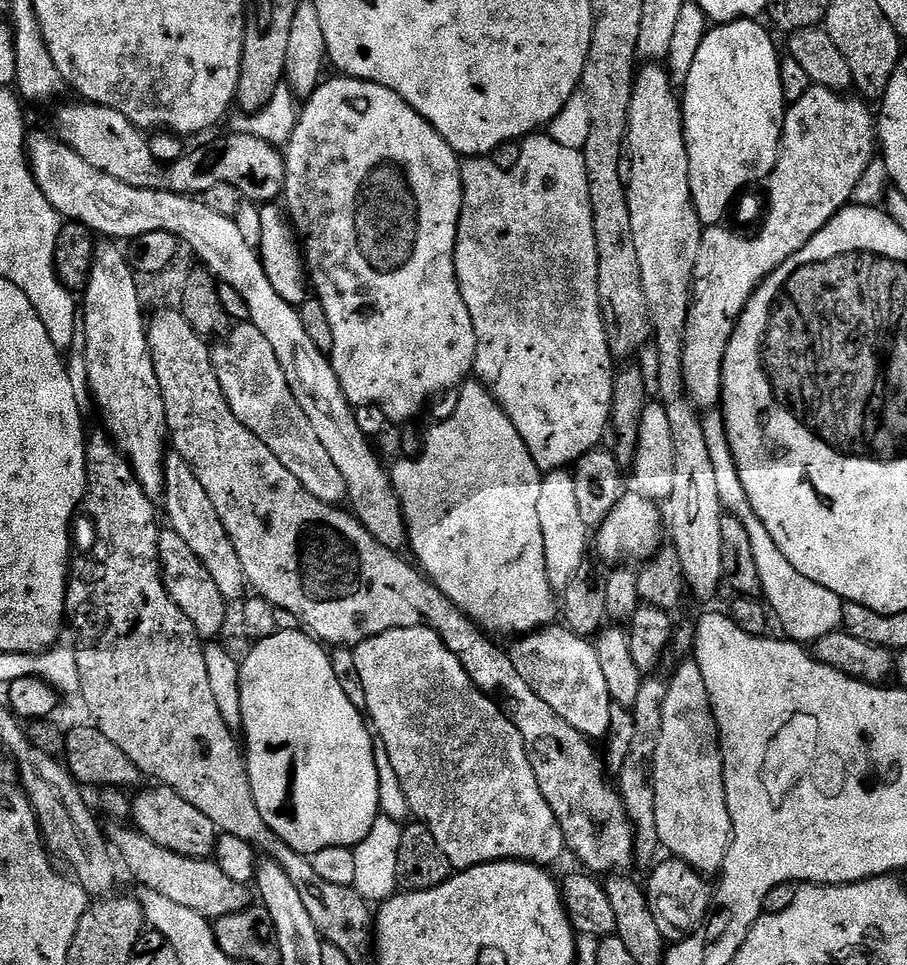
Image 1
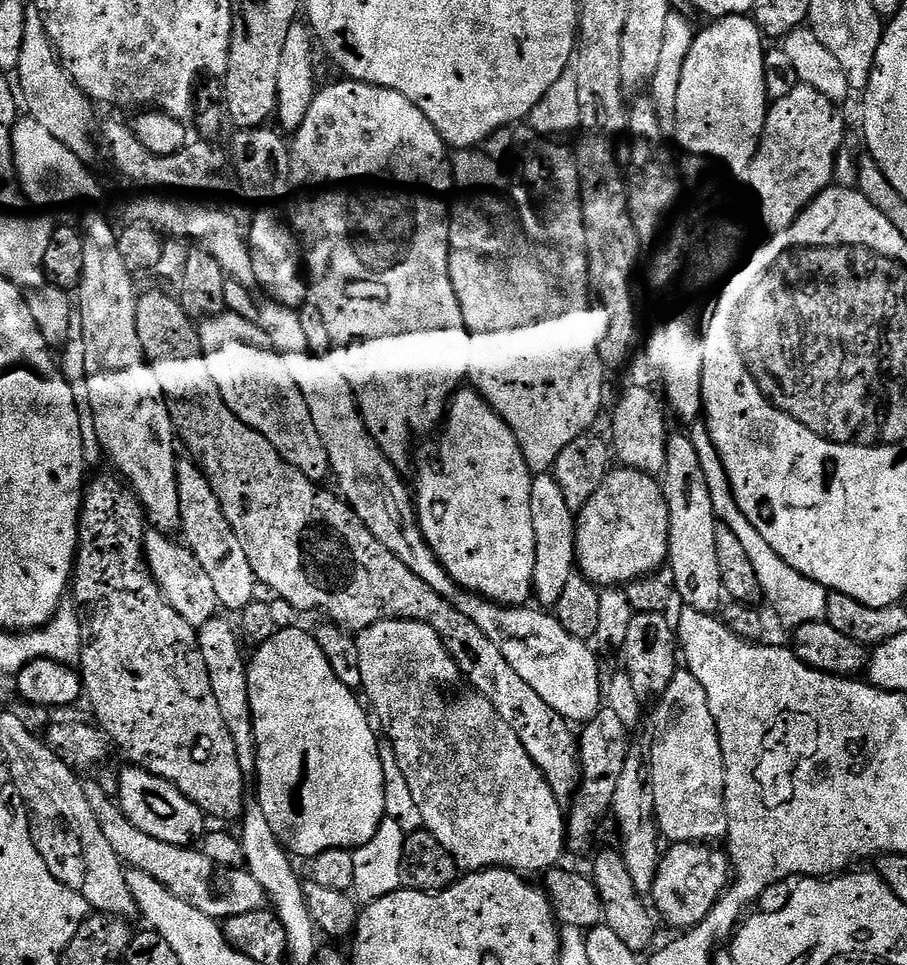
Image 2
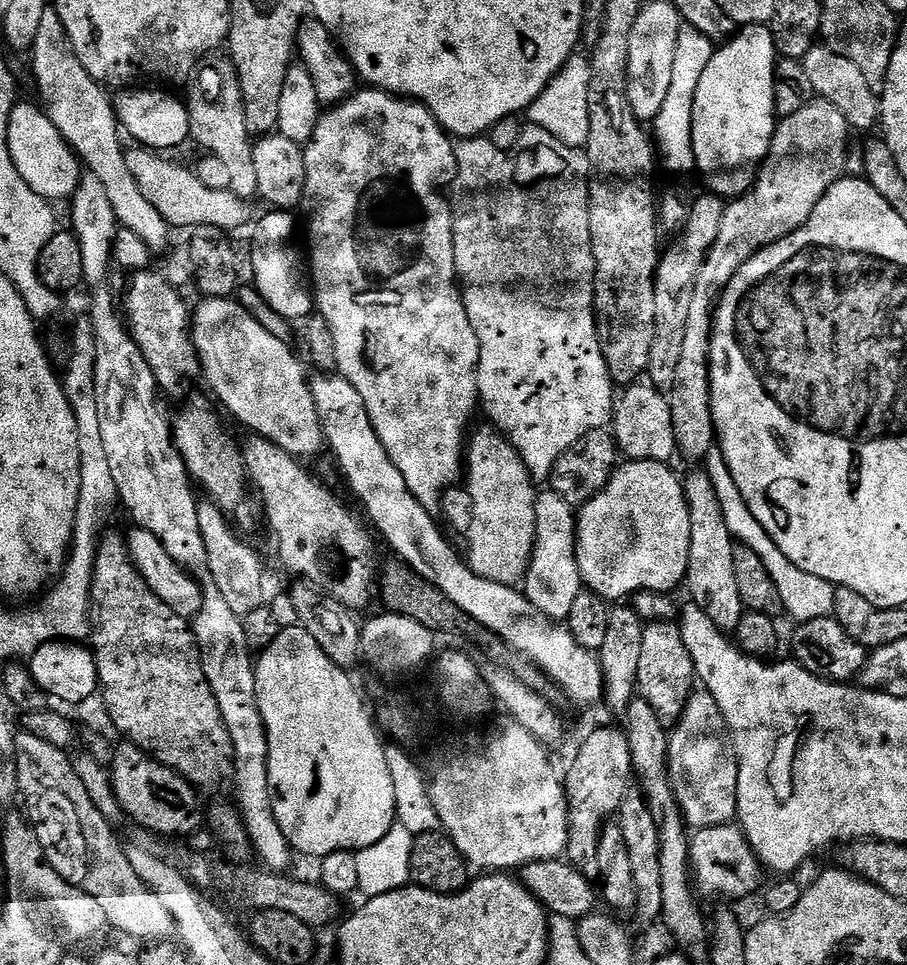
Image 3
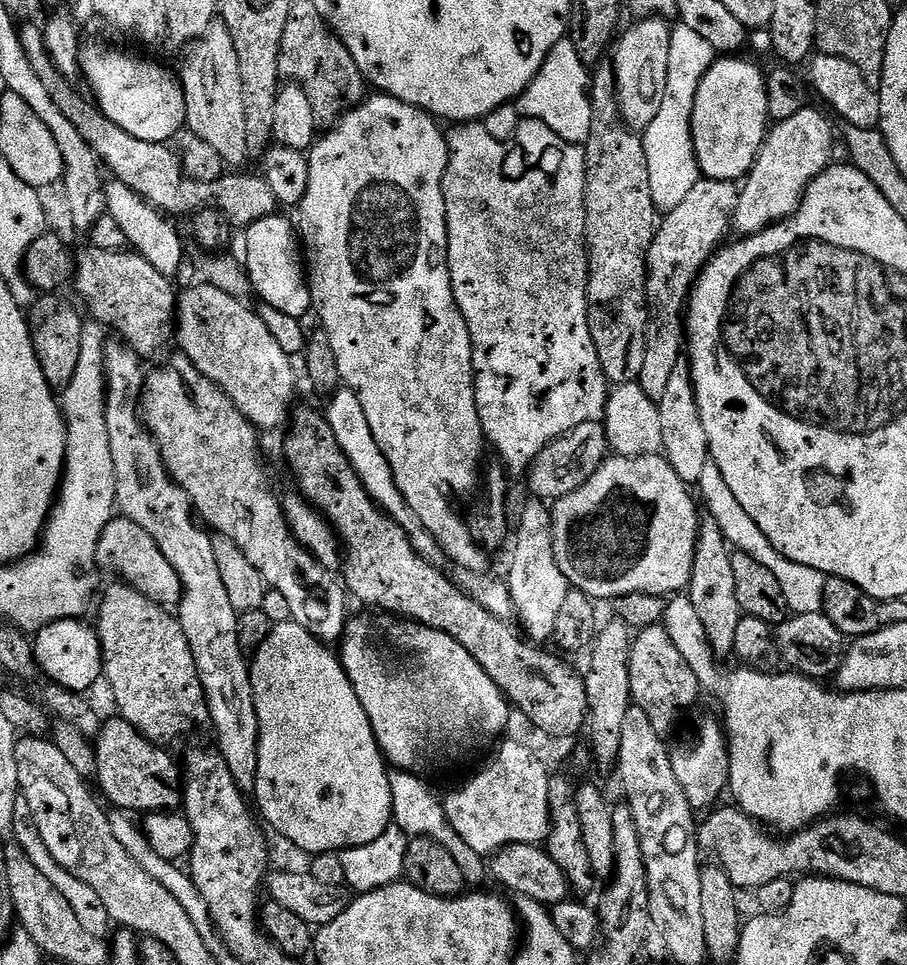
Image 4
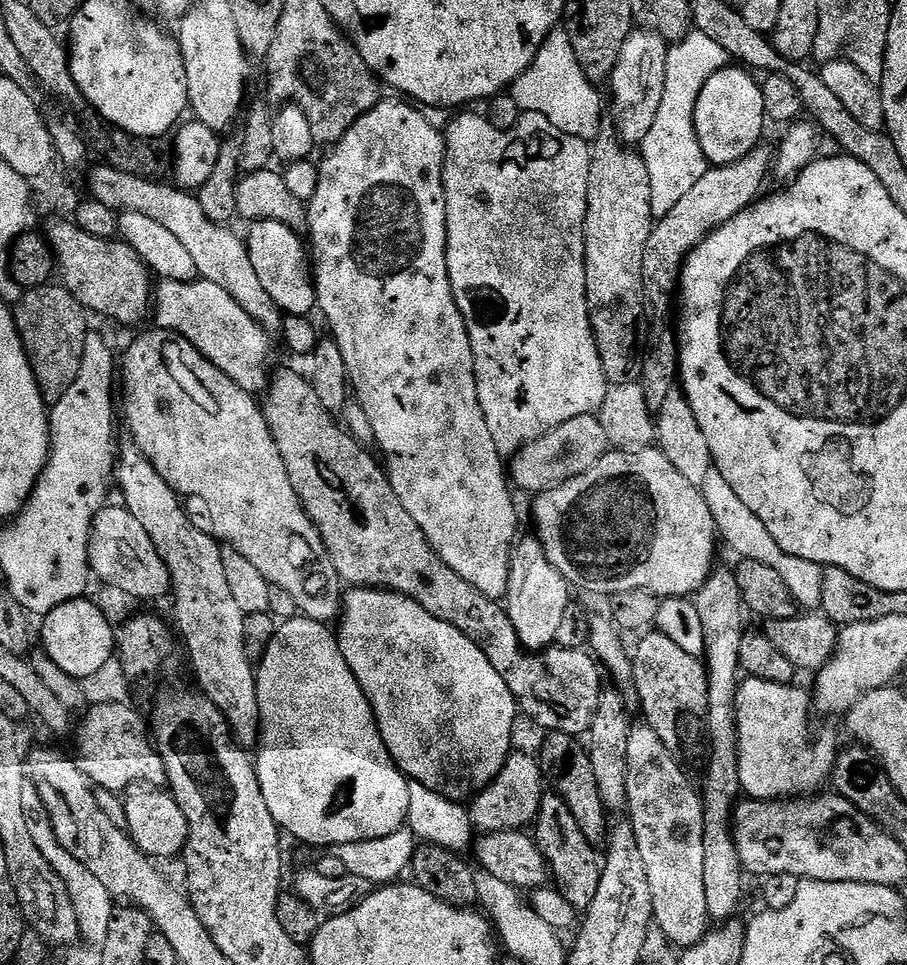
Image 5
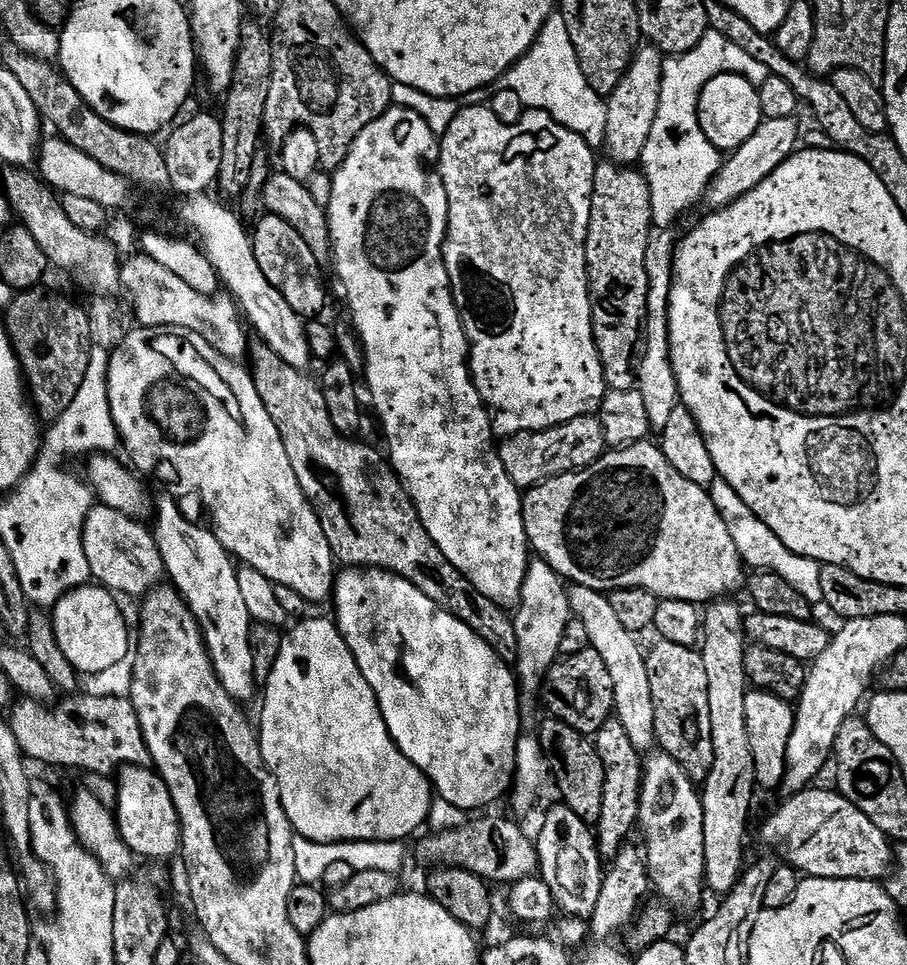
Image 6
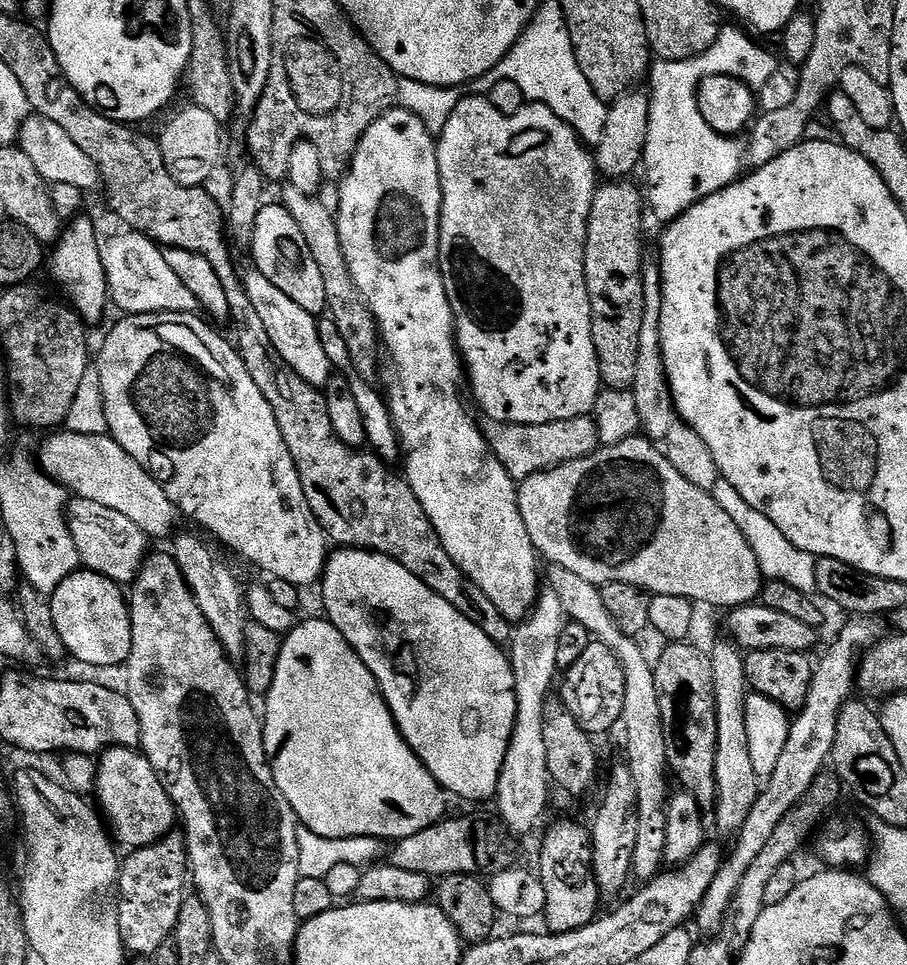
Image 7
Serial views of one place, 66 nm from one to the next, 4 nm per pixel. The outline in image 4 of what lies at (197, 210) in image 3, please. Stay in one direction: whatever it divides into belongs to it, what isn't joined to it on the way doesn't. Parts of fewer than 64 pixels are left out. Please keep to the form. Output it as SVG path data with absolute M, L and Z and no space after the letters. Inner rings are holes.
M38 23L28 24L19 29L22 46L25 48L26 57L34 68L43 85L50 90L55 105L70 118L70 123L82 134L93 152L102 161L103 167L112 171L111 175L121 180L126 186L133 188L139 196L144 197L155 208L159 208L165 214L172 212L195 213L198 206L204 206L210 200L217 200L219 211L227 217L228 223L233 229L244 230L249 224L258 222L264 216L273 215L277 211L276 196L271 192L267 179L259 176L236 176L240 174L224 174L215 183L197 183L188 178L184 173L184 165L181 157L176 156L168 149L167 143L155 144L154 142L142 142L126 130L122 130L110 118L106 118L103 112L91 99L86 100L72 89L73 85L53 64L48 54L48 47L44 41L43 27Z

